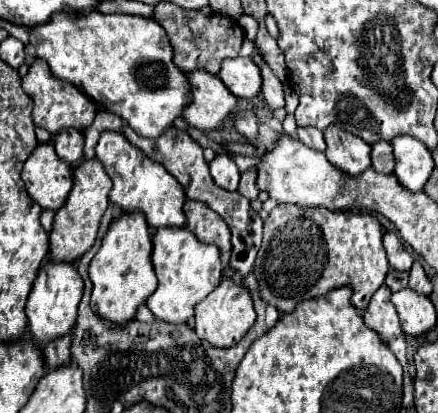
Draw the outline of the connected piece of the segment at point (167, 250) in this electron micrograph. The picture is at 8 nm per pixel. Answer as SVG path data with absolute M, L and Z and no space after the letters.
M159 228L153 236L153 266L159 280L157 290L147 298L147 306L157 320L185 324L193 316L197 302L205 300L221 282L219 248L199 242L187 228Z

